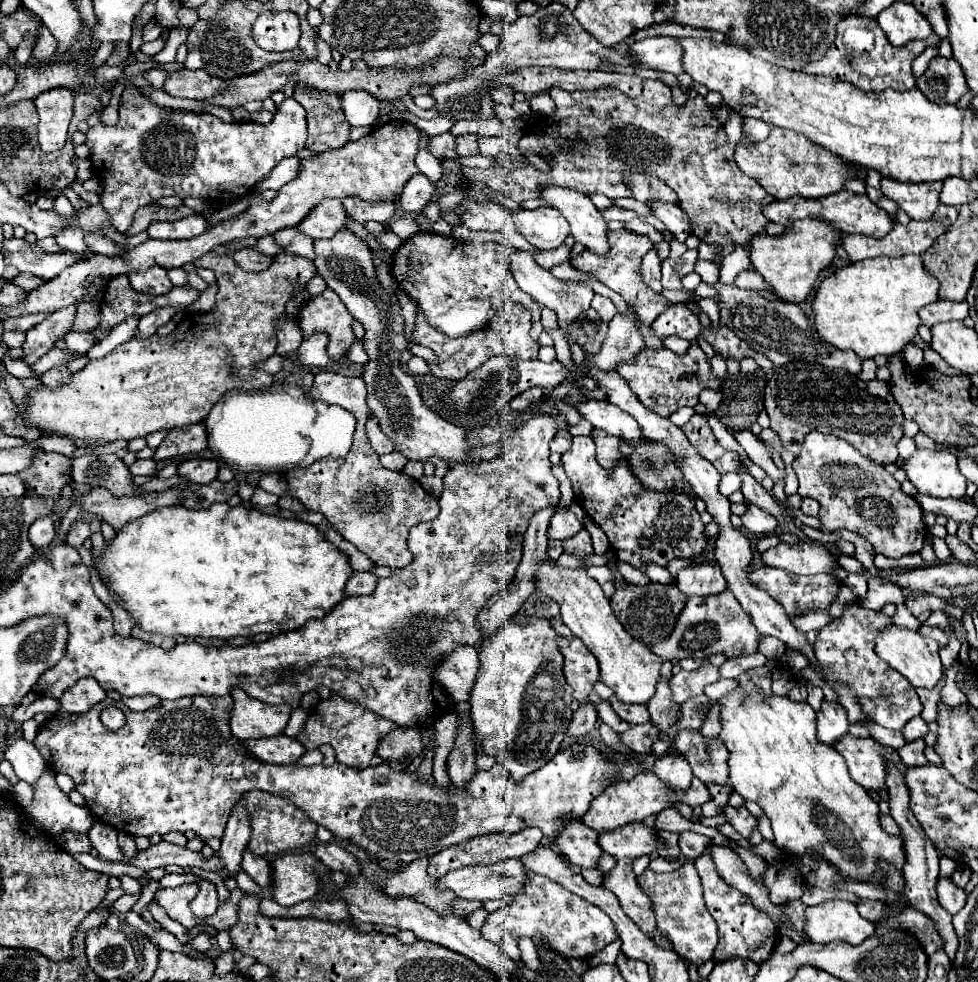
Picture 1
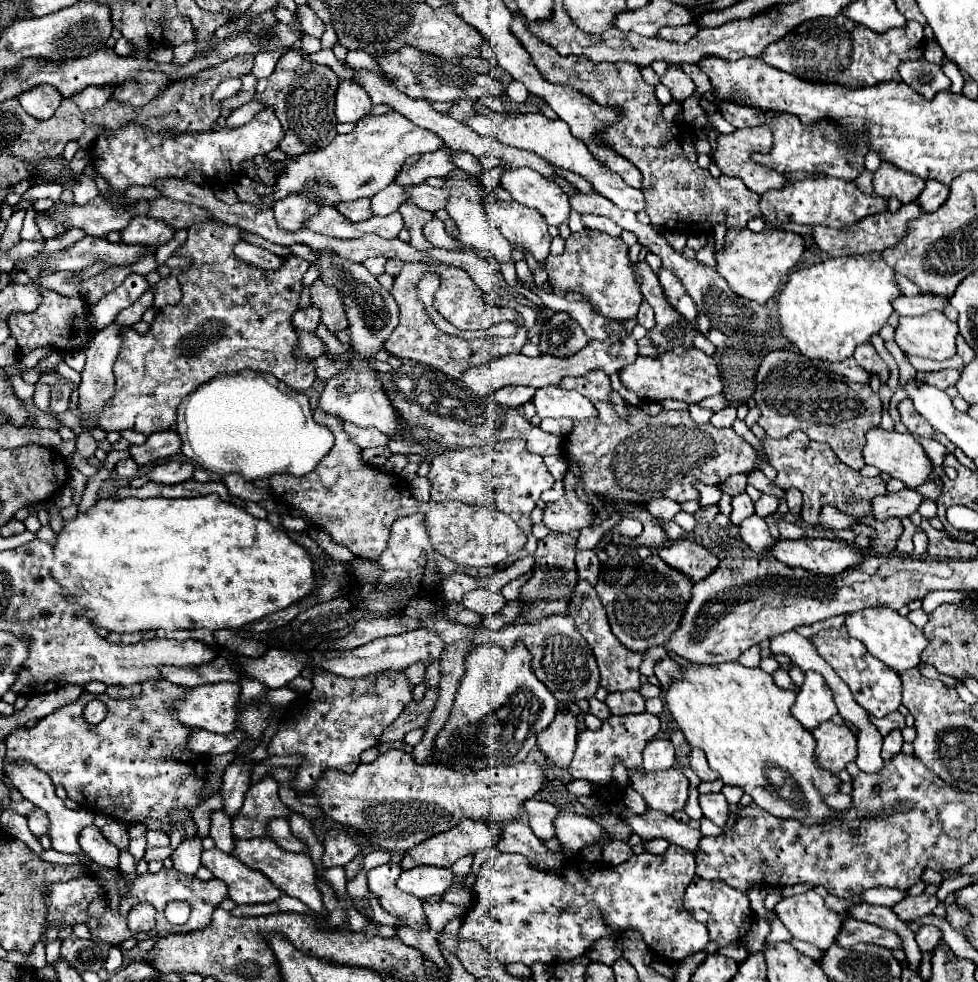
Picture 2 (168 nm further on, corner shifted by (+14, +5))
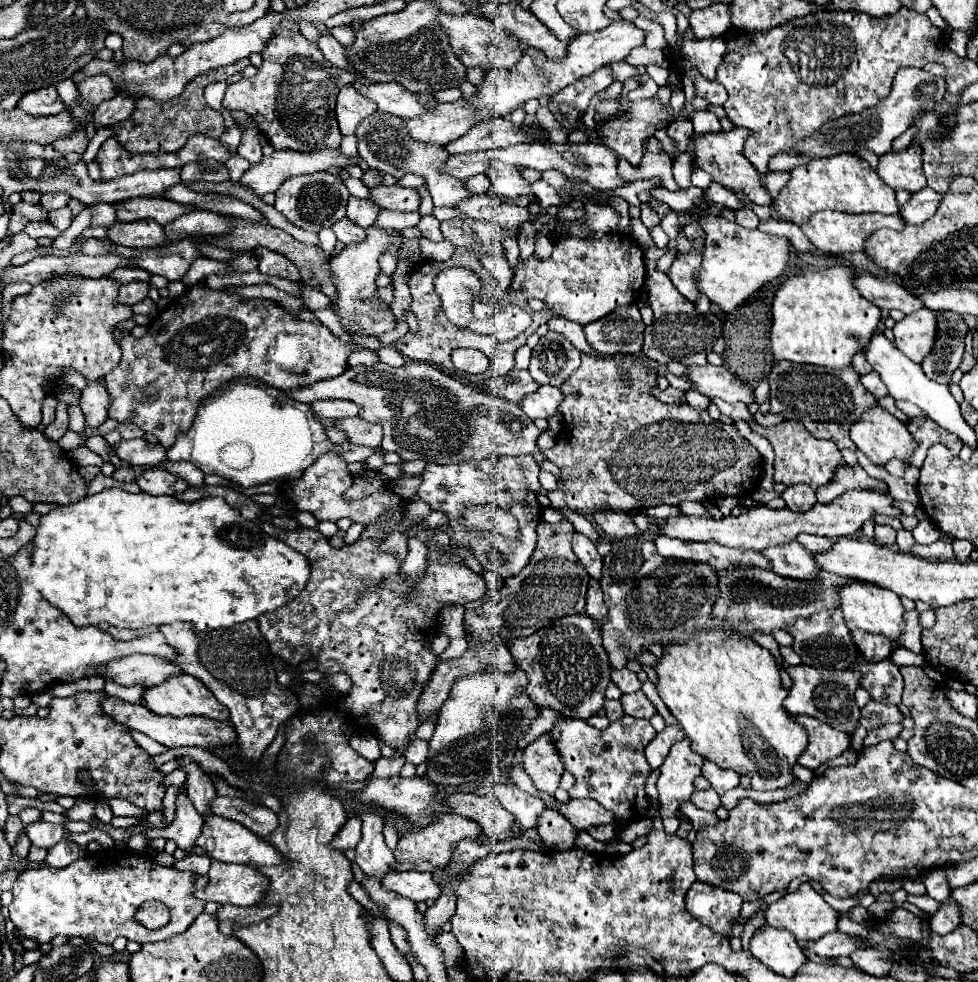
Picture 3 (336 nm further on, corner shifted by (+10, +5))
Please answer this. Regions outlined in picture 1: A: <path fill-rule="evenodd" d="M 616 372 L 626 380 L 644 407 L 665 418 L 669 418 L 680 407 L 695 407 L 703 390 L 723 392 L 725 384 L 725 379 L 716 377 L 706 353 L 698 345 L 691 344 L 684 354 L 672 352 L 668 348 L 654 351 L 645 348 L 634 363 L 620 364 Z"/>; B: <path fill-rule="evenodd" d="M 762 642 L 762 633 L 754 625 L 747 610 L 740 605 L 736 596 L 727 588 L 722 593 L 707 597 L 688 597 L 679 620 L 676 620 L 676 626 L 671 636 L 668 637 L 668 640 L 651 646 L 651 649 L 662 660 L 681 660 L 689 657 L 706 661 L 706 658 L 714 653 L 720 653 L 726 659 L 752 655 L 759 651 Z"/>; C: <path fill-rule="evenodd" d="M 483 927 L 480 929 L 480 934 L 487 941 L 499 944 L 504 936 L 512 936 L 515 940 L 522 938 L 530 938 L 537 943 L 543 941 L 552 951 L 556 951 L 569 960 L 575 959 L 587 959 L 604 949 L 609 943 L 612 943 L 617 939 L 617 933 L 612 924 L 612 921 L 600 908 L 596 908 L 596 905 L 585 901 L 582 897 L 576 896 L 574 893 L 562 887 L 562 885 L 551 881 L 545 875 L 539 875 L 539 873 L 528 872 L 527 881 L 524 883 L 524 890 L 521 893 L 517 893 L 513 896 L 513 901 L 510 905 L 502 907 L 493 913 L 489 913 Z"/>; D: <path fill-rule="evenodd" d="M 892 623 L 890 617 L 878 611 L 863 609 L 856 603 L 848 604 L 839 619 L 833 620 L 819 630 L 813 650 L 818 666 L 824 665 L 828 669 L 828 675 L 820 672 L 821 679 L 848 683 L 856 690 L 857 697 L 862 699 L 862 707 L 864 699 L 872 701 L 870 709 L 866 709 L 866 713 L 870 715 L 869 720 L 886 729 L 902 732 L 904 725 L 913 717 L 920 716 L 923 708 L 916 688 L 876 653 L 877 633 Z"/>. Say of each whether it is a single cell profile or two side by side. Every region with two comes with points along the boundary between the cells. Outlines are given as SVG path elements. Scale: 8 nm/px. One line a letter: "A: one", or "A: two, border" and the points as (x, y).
A: one
B: one
C: one
D: one

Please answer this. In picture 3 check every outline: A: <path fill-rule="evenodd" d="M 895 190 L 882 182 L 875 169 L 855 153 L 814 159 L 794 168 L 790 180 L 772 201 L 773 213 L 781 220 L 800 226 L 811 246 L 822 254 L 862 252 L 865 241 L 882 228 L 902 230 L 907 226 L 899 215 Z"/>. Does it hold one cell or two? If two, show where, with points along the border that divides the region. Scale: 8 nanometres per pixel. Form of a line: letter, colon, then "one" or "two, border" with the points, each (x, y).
A: two, border (898, 214), (850, 214), (845, 211), (822, 210), (816, 211), (800, 226)

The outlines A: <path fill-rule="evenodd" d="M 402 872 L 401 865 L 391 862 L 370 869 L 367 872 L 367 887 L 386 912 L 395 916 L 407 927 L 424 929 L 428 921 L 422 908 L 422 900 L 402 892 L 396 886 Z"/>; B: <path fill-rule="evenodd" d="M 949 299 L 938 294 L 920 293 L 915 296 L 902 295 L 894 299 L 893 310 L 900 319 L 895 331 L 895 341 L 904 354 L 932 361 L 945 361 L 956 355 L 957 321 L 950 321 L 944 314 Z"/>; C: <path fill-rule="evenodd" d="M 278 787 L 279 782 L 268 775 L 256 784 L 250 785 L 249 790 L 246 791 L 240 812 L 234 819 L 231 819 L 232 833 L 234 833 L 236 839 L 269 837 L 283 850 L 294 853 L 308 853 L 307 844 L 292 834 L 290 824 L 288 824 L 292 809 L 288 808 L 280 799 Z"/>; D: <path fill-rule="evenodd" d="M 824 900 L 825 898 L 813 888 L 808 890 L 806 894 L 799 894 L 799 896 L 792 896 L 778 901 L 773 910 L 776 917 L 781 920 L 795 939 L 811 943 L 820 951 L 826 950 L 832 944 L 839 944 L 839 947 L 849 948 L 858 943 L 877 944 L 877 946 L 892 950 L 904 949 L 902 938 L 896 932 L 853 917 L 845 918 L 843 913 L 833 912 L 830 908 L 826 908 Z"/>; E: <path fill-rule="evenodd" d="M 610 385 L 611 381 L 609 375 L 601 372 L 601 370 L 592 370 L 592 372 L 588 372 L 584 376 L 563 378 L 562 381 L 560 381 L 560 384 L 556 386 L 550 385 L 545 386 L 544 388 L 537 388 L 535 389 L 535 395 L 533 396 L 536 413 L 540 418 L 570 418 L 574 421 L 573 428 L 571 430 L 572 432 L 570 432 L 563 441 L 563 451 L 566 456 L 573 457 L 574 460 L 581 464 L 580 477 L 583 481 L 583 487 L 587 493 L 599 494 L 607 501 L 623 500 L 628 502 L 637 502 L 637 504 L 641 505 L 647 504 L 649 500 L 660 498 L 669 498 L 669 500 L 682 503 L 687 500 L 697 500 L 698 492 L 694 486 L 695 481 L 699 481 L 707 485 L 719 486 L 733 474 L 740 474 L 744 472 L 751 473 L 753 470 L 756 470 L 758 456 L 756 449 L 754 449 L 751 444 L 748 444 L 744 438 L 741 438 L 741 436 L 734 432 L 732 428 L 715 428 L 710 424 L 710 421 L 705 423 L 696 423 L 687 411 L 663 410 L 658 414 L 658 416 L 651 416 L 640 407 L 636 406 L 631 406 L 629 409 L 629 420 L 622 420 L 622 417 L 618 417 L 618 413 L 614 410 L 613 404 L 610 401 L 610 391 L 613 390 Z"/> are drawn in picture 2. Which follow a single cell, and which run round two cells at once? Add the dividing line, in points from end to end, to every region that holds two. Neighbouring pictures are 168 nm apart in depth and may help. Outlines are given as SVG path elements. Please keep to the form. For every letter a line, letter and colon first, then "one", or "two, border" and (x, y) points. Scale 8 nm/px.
A: one
B: two, border (943, 312), (930, 310), (922, 315), (902, 315), (900, 317)
C: two, border (287, 821), (280, 817), (271, 819), (267, 825), (269, 836)
D: two, border (845, 918), (834, 938), (835, 943)
E: two, border (558, 386), (578, 391), (597, 409), (598, 415), (596, 418), (574, 421)

